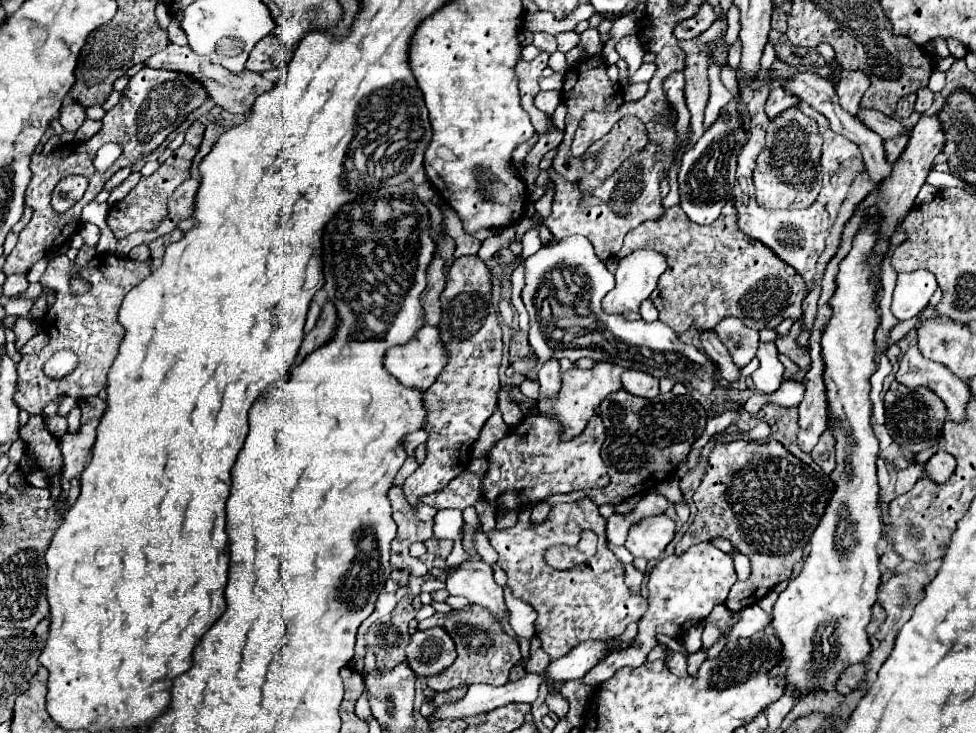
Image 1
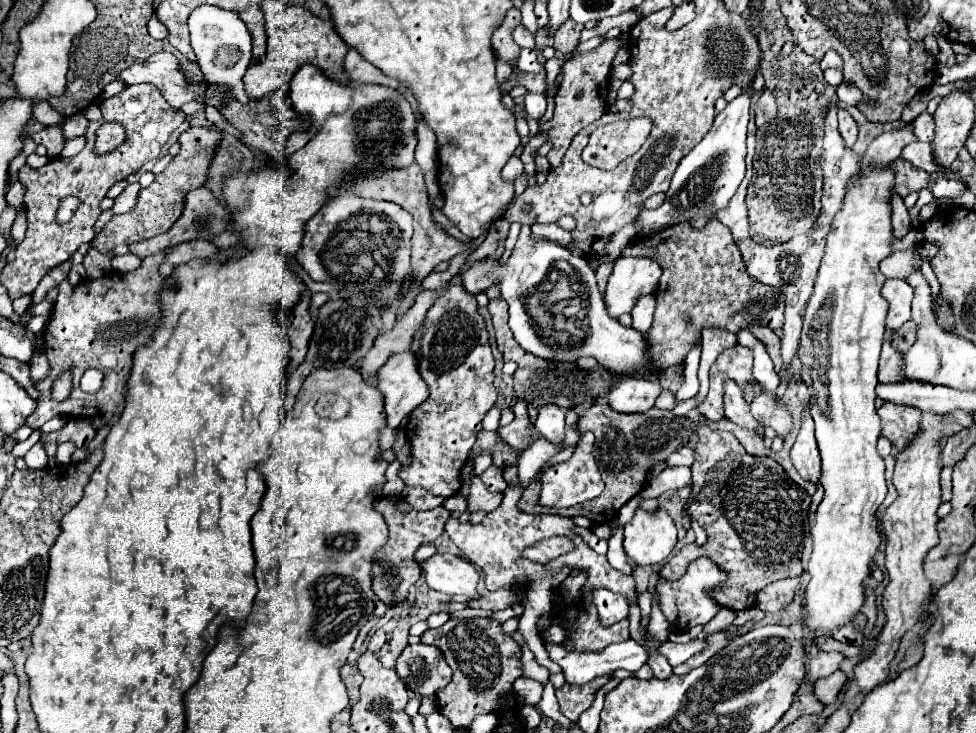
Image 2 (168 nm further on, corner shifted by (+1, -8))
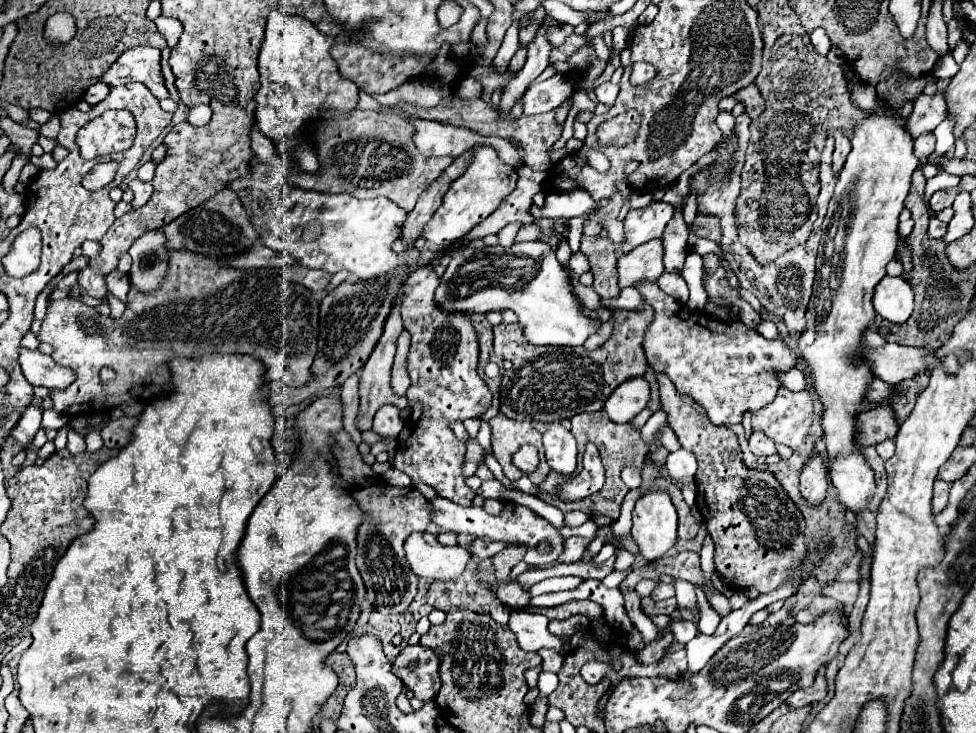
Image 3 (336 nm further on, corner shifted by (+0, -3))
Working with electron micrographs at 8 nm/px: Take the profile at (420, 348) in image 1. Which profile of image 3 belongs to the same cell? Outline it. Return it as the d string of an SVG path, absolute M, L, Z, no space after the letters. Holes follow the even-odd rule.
M393 404L381 406L373 418L373 430L381 434L383 438L395 438L403 428L403 422L399 418L399 408Z

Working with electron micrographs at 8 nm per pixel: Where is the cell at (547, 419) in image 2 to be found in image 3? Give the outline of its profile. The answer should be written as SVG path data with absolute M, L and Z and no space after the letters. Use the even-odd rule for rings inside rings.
M549 422L547 432L543 434L545 458L547 464L559 474L573 474L577 466L577 444L569 430L561 426L561 422Z

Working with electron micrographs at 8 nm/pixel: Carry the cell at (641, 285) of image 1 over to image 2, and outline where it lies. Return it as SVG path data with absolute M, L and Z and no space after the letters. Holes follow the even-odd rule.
M620 257L614 263L604 295L608 313L612 317L630 313L640 295L656 291L660 273L660 265L650 257Z

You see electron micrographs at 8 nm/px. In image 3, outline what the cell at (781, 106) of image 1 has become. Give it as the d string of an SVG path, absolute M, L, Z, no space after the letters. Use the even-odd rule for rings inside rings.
M747 86L745 90L739 90L735 94L735 98L743 100L745 112L749 114L749 118L757 118L765 110L765 100L763 100L761 90L757 86Z

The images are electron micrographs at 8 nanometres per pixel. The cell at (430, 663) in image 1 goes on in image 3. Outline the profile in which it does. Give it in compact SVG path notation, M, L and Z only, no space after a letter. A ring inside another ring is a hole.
M415 644L399 652L393 664L393 672L403 680L409 690L413 690L415 698L429 702L437 696L441 688L439 666L441 660L431 648Z

